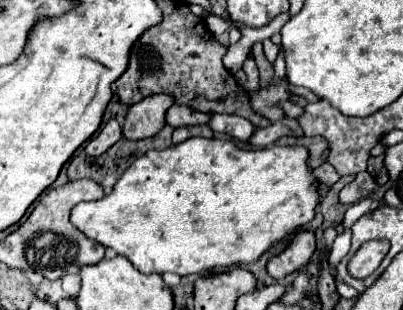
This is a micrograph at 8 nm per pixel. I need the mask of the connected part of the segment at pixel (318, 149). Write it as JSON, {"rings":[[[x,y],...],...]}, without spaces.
{"rings":[[[287,136],[287,138],[279,138],[275,144],[281,144],[281,146],[293,146],[293,144],[301,144],[309,150],[309,168],[317,168],[321,166],[325,160],[327,160],[327,154],[329,154],[329,148],[327,148],[327,142],[317,136],[317,138],[295,138],[295,136]]]}

